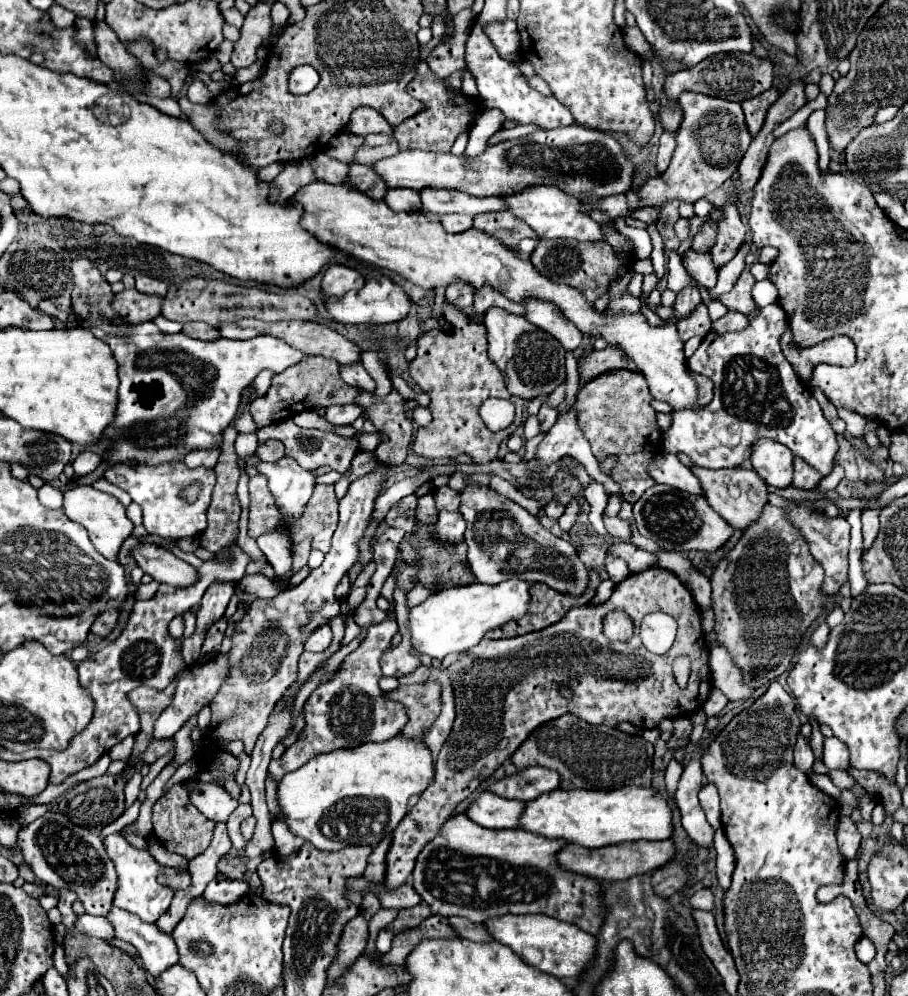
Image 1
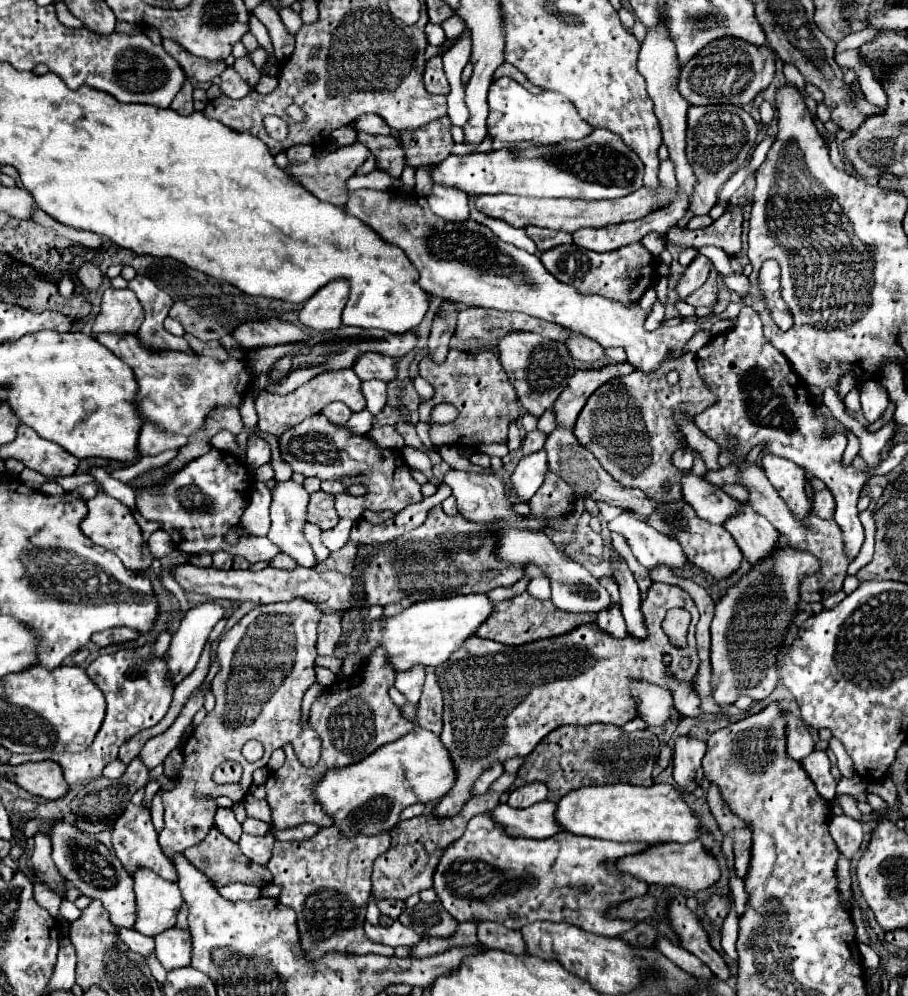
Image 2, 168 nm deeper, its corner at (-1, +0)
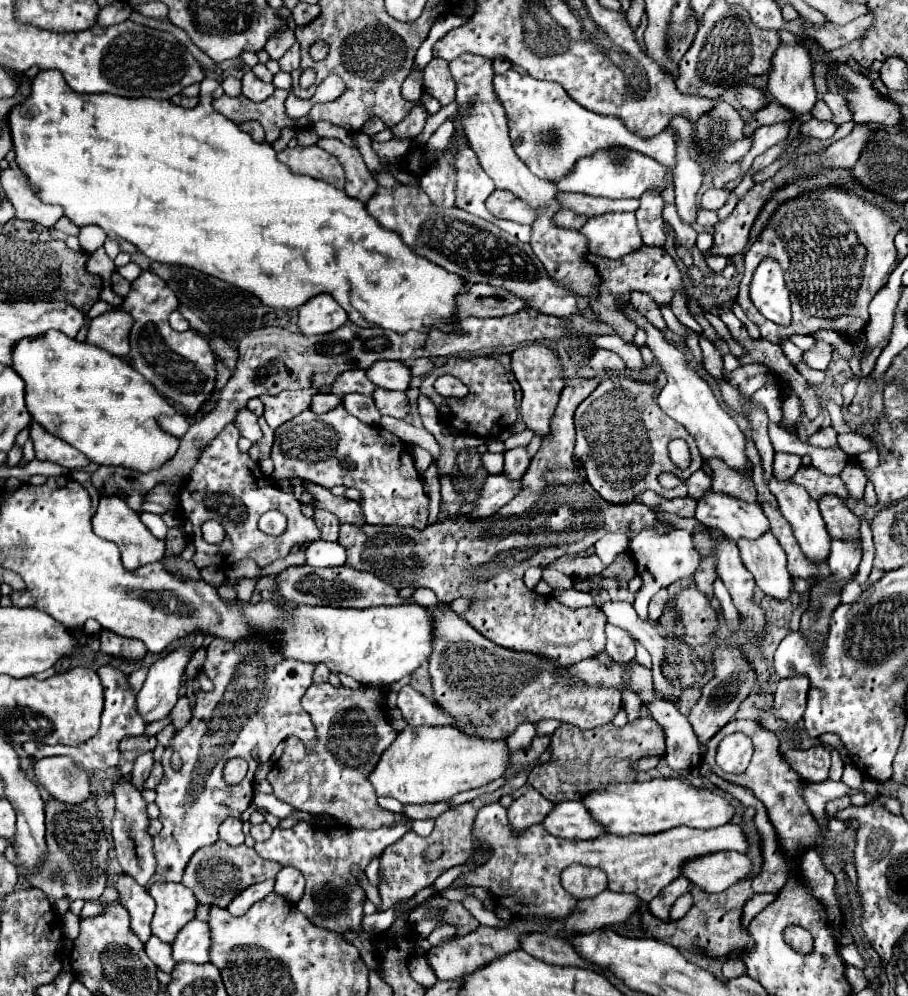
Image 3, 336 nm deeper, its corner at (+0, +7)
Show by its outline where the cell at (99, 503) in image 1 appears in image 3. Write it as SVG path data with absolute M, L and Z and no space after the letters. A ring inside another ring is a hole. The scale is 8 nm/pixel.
M101 499L99 501L99 509L97 515L93 517L93 531L103 537L109 539L113 543L117 543L119 551L121 551L121 559L123 565L133 571L137 567L143 567L147 563L155 563L163 559L165 553L165 541L157 539L151 535L151 531L141 523L139 515L135 511L129 511L129 505L123 499Z

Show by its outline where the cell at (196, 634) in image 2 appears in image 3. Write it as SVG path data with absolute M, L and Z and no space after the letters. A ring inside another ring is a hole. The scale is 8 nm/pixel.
M177 649L159 657L147 673L143 689L137 693L137 713L145 723L159 721L171 713L177 703L181 675L191 659L191 649Z

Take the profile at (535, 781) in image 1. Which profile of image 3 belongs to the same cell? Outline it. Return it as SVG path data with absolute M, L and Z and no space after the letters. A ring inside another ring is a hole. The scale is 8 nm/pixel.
M529 789L525 795L515 799L507 811L509 823L513 827L511 831L517 835L525 833L531 825L541 823L549 815L551 809L553 809L551 801L547 801L539 791Z

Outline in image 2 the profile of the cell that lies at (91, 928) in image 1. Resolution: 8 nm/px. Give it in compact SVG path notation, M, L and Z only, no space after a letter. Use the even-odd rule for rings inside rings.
M118 928L118 930L116 930L116 938L118 938L120 942L124 942L130 950L134 950L134 952L138 952L138 954L142 954L142 956L152 954L152 950L154 950L150 938L144 936L144 934L140 934L138 930Z

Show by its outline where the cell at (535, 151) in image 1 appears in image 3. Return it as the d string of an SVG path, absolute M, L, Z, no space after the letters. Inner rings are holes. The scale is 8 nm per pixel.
M599 151L593 159L581 159L573 173L557 183L559 191L573 191L585 193L593 197L607 197L607 199L639 199L645 191L657 189L659 193L665 191L669 185L667 169L661 167L657 161L645 155L633 155L633 151Z

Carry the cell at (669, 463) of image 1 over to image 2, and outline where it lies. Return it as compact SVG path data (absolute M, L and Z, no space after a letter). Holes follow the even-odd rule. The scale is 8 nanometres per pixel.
M690 470L682 472L680 486L684 500L690 502L696 514L708 522L722 524L726 518L730 518L730 514L736 514L738 510L740 502L736 498L730 498L722 488L706 482Z

